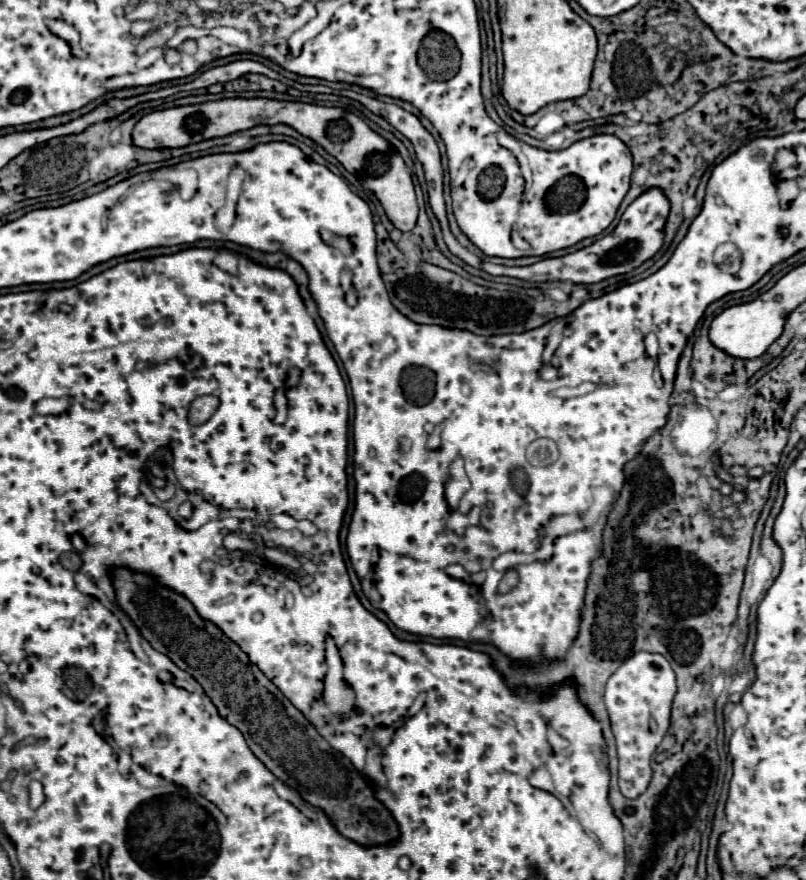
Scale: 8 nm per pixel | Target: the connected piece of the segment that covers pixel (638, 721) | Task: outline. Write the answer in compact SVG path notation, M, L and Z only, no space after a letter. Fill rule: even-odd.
M639 652L625 660L609 678L605 706L619 754L619 788L623 796L639 796L651 782L651 756L669 728L671 702L675 696L675 674L661 654Z

